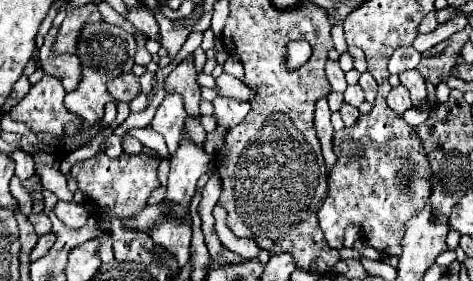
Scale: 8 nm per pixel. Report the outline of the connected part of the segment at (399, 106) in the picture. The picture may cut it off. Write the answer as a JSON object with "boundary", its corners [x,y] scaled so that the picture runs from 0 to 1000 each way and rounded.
{"boundary":[[[839,306],[839,313],[831,313],[827,327],[822,327],[822,342],[818,342],[818,370],[822,370],[822,384],[831,384],[844,413],[856,399],[856,391],[865,391],[869,384],[869,349],[865,349],[865,327],[860,327],[860,313],[856,306]]]}

